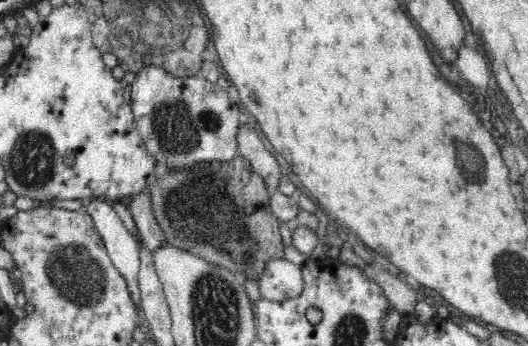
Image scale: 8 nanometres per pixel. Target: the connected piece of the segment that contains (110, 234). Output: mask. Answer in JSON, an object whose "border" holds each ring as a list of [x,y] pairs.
{"border":[[[94,198],[86,209],[92,217],[98,232],[100,232],[100,236],[104,239],[104,244],[114,267],[126,279],[130,297],[132,297],[132,301],[134,301],[139,313],[142,311],[137,281],[140,260],[136,240],[124,226],[111,202],[100,202]]]}

